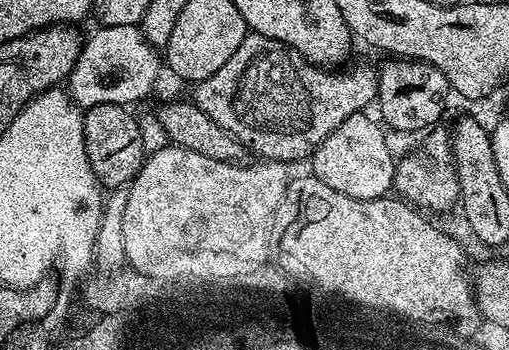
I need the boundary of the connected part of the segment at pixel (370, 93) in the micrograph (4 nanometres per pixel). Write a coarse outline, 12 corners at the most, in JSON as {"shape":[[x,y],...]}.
{"shape":[[250,32],[192,100],[251,153],[313,157],[378,95]]}

